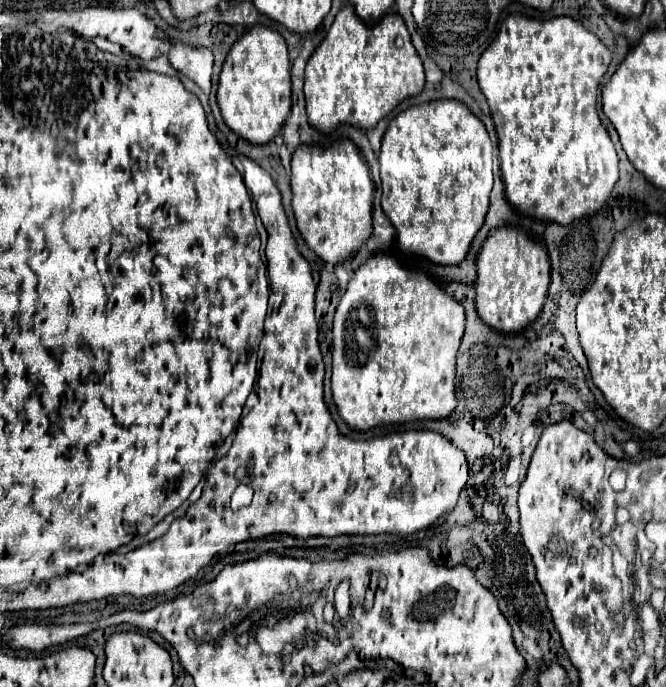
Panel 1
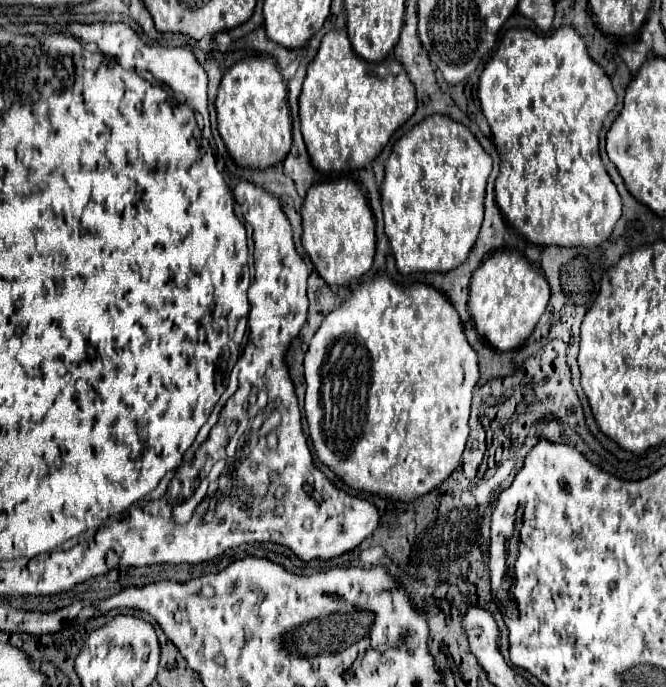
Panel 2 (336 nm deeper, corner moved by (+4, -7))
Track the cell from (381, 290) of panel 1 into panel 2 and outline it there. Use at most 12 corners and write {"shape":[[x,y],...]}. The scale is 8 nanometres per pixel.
{"shape":[[376,276],[304,358],[318,458],[412,500],[460,464],[474,348]]}

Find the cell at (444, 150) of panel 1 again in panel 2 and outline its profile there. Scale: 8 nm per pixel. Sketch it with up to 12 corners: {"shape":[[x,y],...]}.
{"shape":[[444,114],[394,144],[384,232],[402,274],[448,272],[492,158]]}

